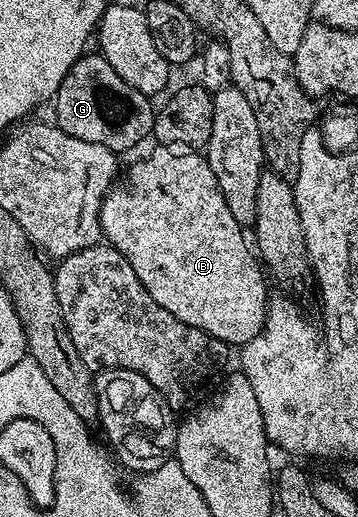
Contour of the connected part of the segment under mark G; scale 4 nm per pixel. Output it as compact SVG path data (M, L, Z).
M101 54L90 55L81 56L72 70L64 74L64 82L60 82L58 95L52 100L54 112L58 115L56 124L72 134L72 138L80 138L96 146L108 146L108 150L123 154L153 133L156 108L150 105L153 104L151 97L128 86L128 82L112 70Z

